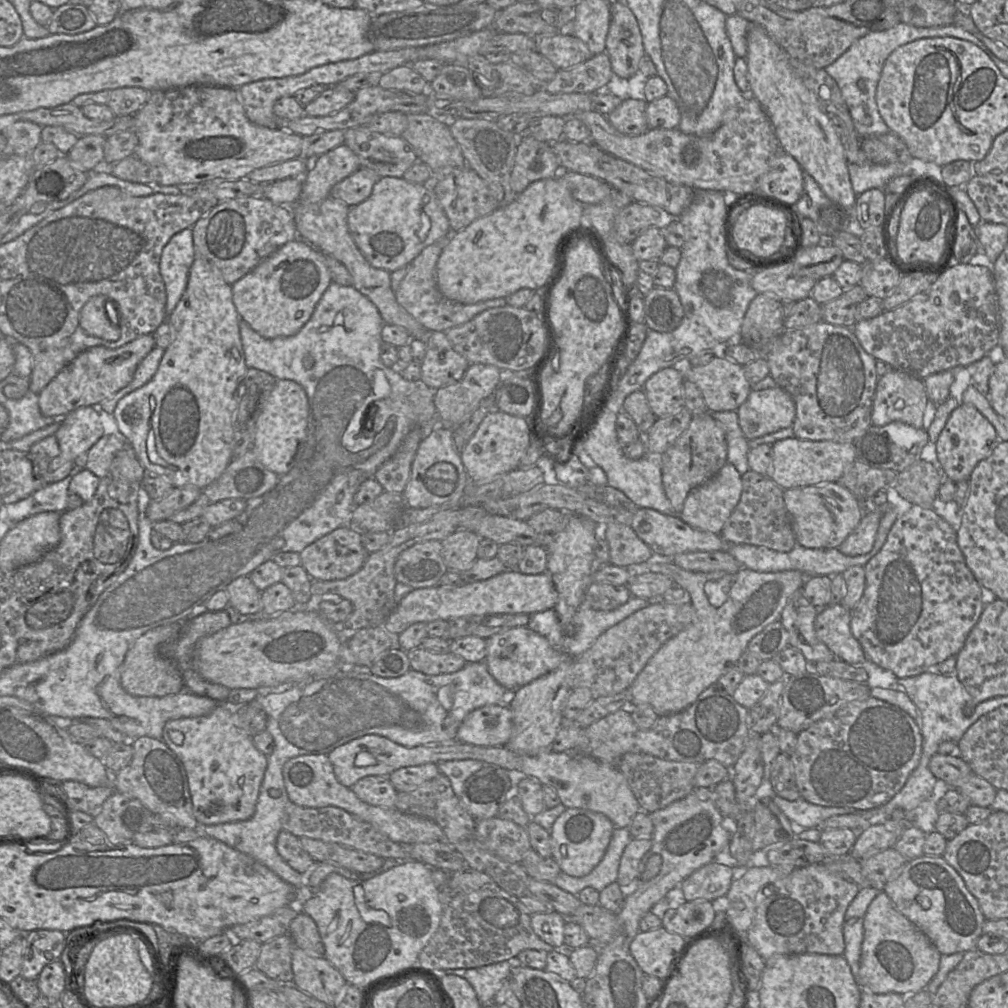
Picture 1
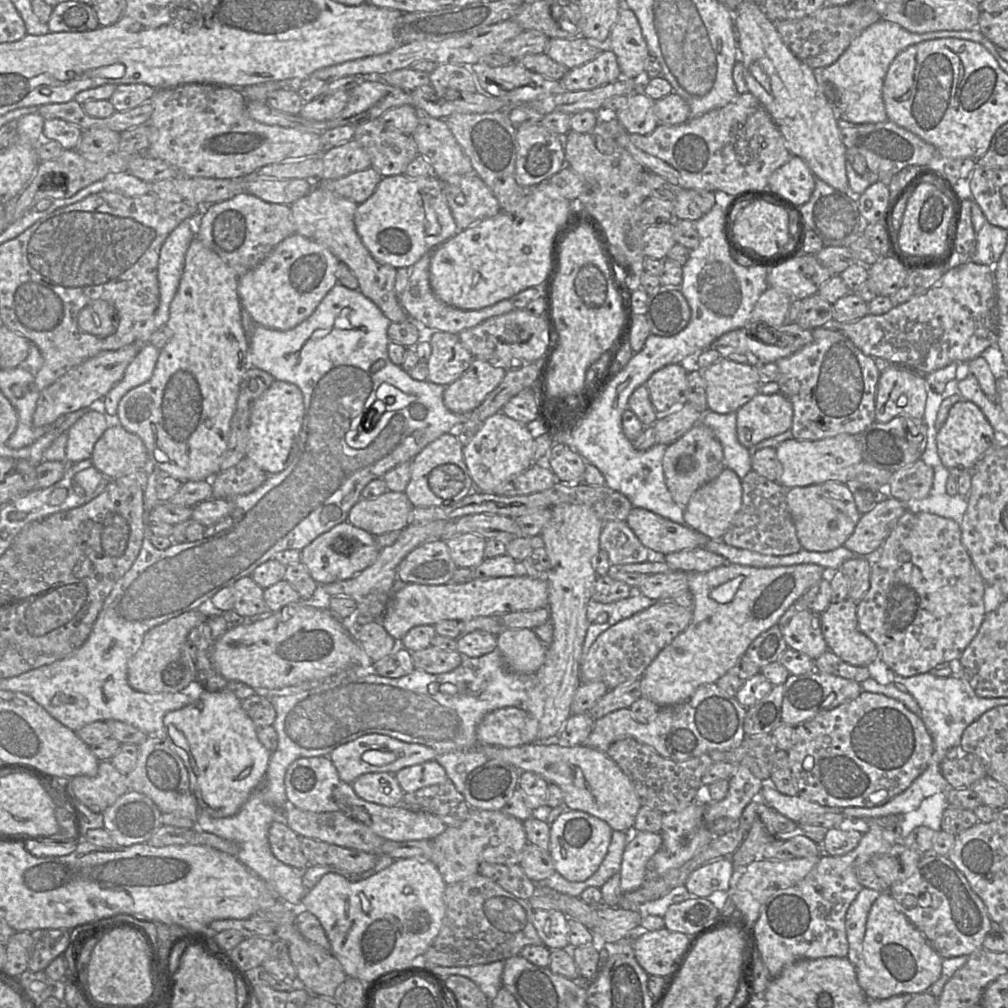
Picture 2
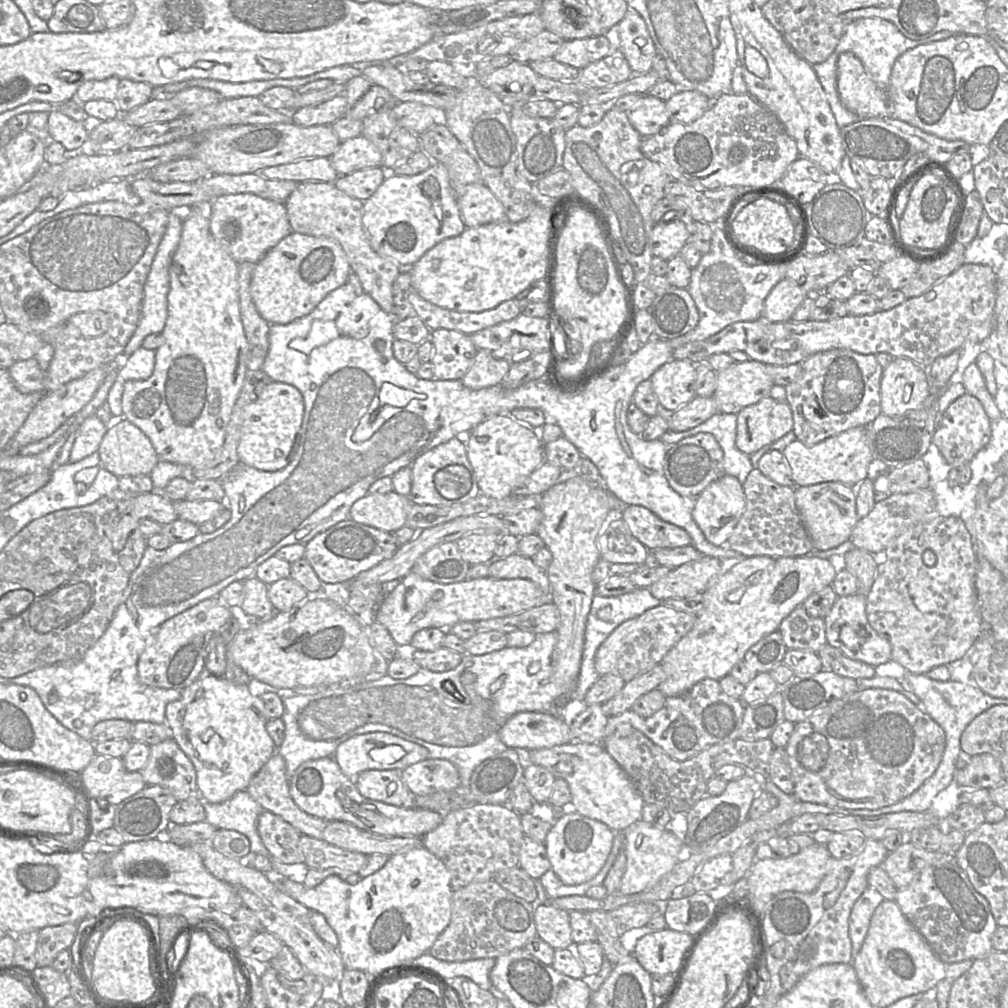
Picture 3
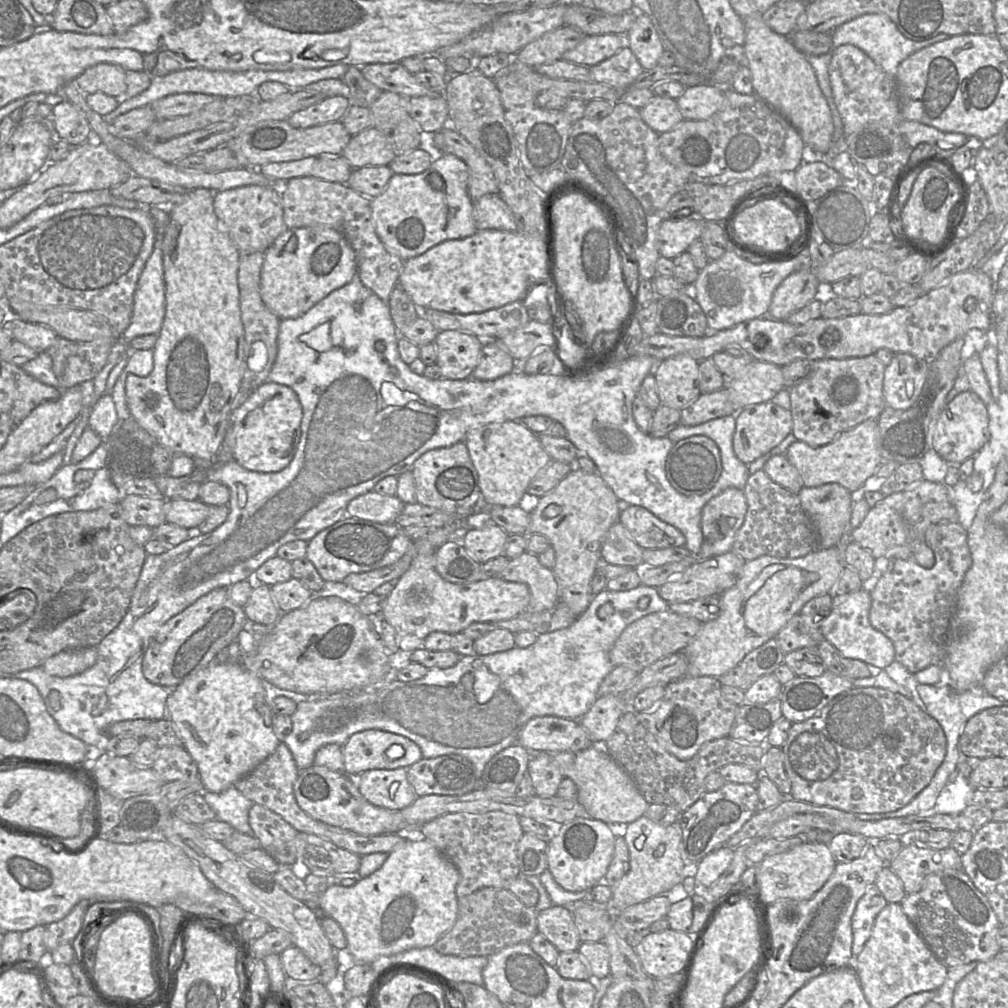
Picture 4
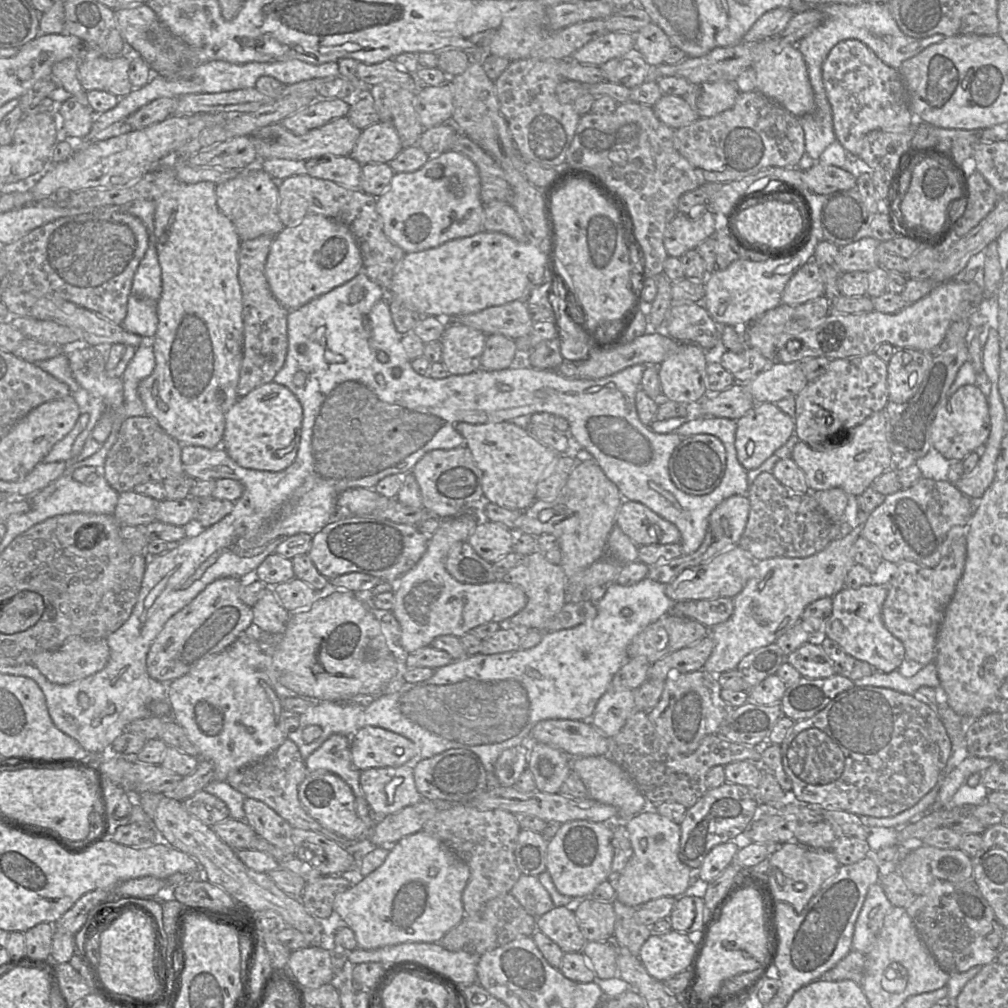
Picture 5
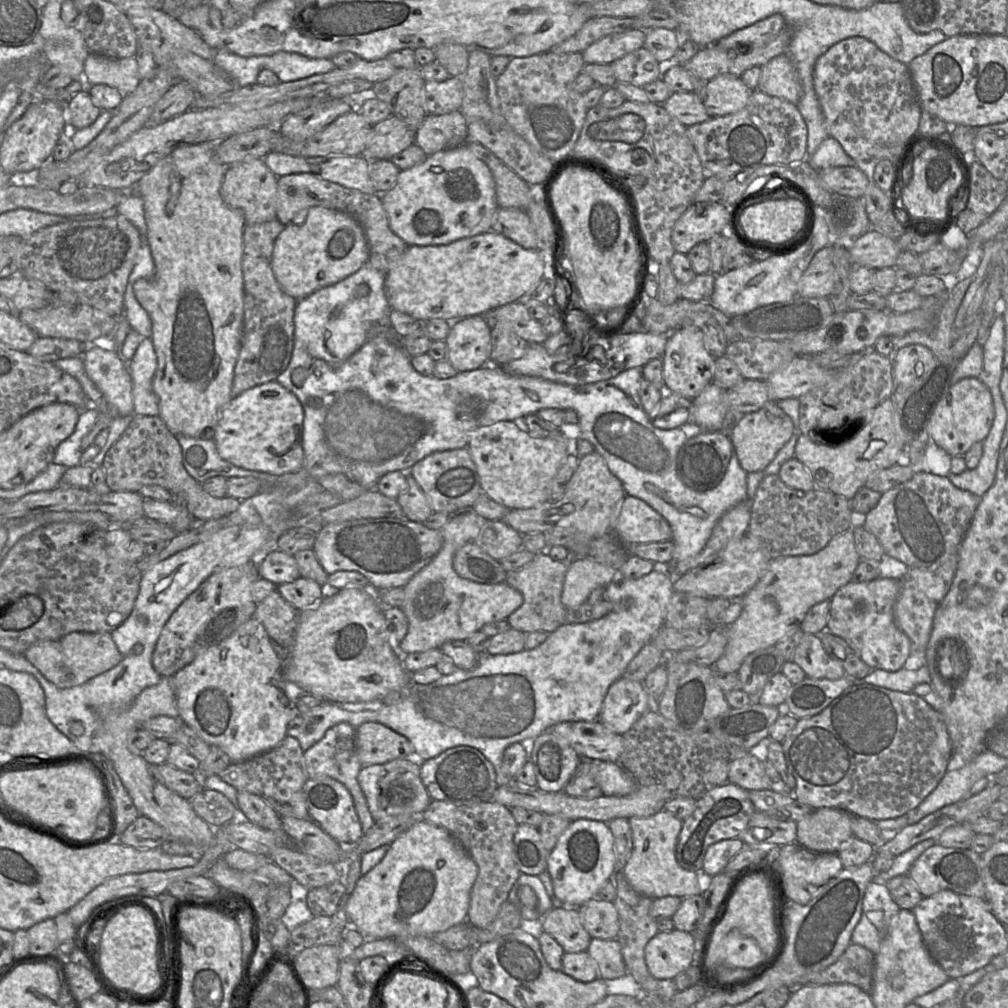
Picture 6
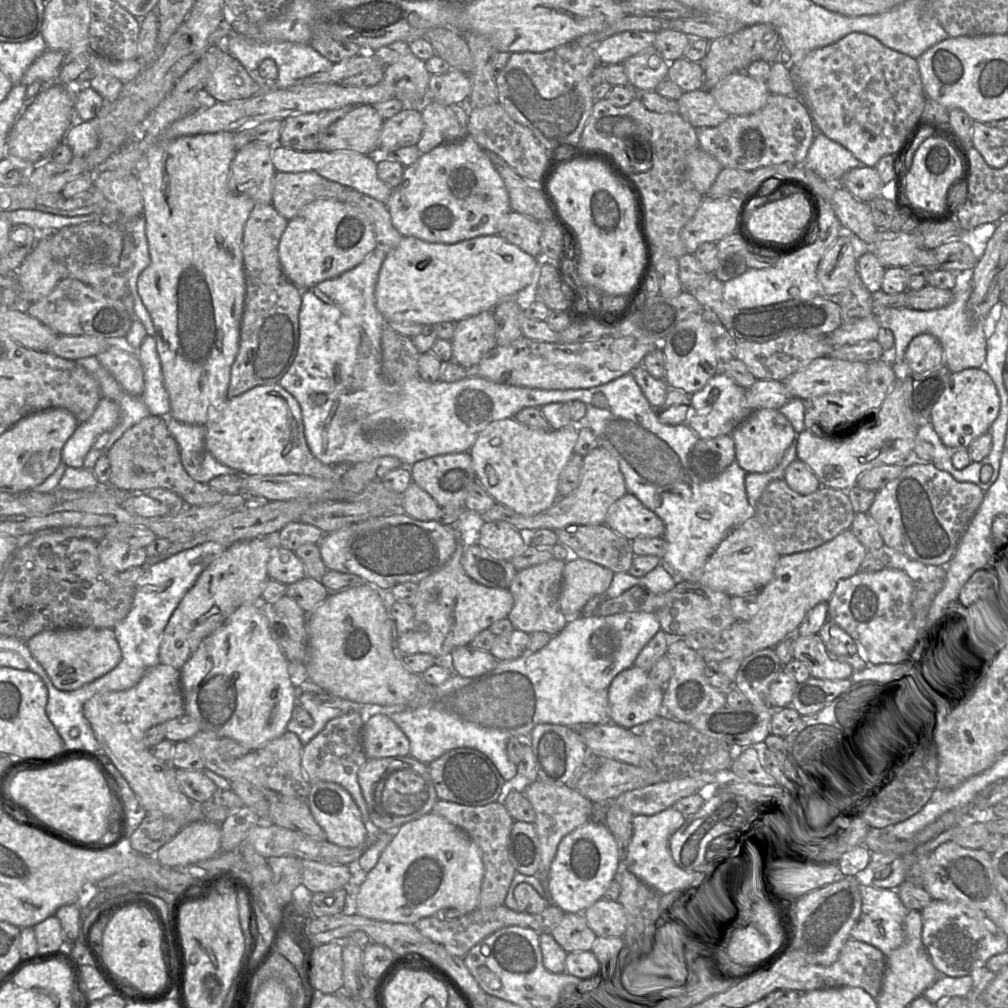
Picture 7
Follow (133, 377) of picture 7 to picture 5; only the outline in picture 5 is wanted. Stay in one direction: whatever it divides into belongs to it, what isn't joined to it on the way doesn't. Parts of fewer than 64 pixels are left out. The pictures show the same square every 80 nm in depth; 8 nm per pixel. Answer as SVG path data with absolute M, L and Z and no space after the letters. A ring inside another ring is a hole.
M102 344L74 349L71 353L70 369L73 378L78 382L82 392L88 397L88 414L89 421L86 428L77 436L72 445L72 456L77 457L82 451L86 440L91 436L92 430L97 421L106 409L110 409L118 415L118 423L124 417L122 416L122 408L124 404L124 388L121 377L111 375L106 369L105 364L108 355L108 349L112 344Z

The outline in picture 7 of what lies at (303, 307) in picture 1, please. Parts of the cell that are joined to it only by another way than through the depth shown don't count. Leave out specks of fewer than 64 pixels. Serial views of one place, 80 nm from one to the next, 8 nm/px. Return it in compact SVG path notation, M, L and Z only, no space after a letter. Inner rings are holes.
M319 199L304 205L288 220L279 241L278 256L287 279L304 291L354 268L375 247L373 226L360 207Z

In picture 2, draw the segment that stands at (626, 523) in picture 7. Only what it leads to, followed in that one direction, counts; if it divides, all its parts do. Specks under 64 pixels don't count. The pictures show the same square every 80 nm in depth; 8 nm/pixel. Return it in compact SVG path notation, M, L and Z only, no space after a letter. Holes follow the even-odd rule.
M633 507L626 523L651 554L659 557L704 547L710 540L687 525L677 524L644 508Z

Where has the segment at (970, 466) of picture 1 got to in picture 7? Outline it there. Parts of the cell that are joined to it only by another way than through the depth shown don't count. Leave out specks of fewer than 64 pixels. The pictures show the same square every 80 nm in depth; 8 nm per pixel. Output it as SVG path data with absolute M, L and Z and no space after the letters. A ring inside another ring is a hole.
M968 368L950 375L948 385L932 409L930 421L941 442L955 451L967 449L975 439L987 433L999 411L999 394L985 368Z

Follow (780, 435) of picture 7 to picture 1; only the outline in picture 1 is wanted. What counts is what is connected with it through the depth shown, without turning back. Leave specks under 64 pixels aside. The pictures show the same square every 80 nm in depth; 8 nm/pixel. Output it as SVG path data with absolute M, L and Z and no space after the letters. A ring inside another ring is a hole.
M779 386L751 391L737 409L739 427L749 441L792 427L795 415L795 402Z

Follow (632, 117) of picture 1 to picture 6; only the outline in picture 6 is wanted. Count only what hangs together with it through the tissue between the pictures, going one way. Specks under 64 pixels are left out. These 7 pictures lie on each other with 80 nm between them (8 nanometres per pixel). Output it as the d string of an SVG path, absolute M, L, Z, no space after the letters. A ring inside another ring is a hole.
M695 92L673 93L662 106L668 114L686 127L710 119L704 104Z

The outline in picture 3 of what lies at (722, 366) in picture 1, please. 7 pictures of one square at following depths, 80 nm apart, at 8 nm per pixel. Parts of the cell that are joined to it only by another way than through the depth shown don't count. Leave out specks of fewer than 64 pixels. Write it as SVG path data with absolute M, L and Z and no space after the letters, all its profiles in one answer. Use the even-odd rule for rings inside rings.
M756 360L735 362L717 372L713 398L718 412L737 414L743 408L768 397L773 385L766 364Z

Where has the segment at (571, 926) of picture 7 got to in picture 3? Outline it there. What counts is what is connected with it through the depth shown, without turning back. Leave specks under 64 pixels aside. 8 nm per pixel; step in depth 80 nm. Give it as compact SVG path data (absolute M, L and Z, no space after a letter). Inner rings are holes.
M536 905L534 920L537 936L556 949L574 949L569 912L550 905Z

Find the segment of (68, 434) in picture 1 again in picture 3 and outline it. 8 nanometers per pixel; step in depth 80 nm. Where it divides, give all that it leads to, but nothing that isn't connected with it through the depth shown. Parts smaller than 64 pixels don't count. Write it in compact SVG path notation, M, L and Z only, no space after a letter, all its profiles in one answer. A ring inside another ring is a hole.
M95 414L88 416L78 428L77 436L70 452L70 463L76 463L96 452L107 429Z

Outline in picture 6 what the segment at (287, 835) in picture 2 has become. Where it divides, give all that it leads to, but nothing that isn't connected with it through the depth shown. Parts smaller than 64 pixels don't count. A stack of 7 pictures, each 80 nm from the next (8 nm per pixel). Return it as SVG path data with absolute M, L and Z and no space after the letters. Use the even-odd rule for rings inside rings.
M237 791L238 810L251 823L274 832L283 831L281 817L260 797L246 792Z

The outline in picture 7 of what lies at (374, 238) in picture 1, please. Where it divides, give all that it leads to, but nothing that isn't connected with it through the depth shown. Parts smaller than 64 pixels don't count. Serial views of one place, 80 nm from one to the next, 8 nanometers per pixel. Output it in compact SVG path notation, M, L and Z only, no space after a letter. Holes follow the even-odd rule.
M469 135L458 141L434 147L410 166L404 167L401 182L392 188L386 203L393 226L402 236L413 236L427 242L457 243L477 236L499 233L499 221L510 211L504 181L492 165L485 150Z

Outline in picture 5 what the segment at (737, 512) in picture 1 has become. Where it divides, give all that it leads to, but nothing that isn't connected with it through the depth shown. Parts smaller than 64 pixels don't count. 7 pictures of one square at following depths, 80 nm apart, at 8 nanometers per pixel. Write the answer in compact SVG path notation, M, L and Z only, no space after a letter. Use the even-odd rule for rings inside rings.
M771 472L759 474L749 486L750 512L738 542L756 561L776 558L806 558L823 550L840 536L840 524L833 523L811 492L798 494L780 484Z

